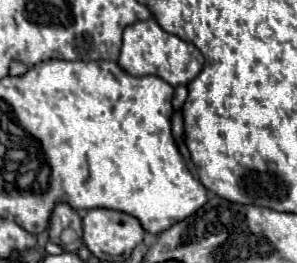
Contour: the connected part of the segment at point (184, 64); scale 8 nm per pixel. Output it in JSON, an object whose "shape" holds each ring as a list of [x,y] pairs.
{"shape":[[[154,18],[130,24],[124,30],[118,66],[132,76],[152,74],[152,76],[166,80],[170,86],[178,86],[178,84],[188,84],[190,80],[194,80],[196,74],[202,70],[202,64],[204,64],[204,58],[194,44],[184,42],[178,36],[164,32]]]}

